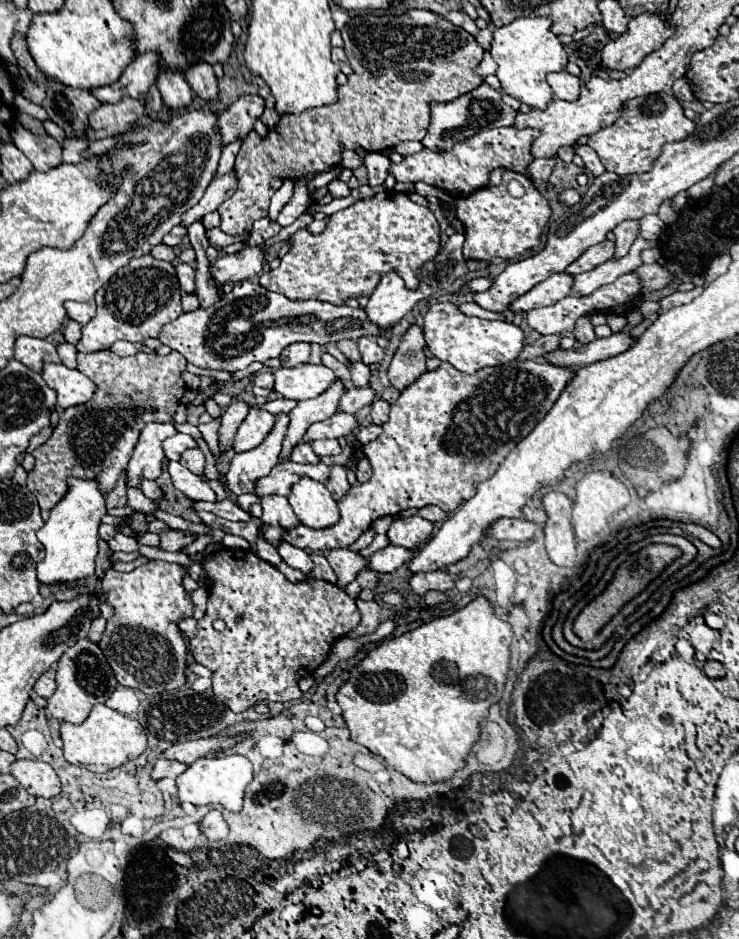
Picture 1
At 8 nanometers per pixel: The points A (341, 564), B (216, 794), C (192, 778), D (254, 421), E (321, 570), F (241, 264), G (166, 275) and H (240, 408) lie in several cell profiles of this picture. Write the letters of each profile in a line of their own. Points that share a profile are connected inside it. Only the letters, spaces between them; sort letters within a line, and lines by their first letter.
A
B C
D
E
F
G
H

